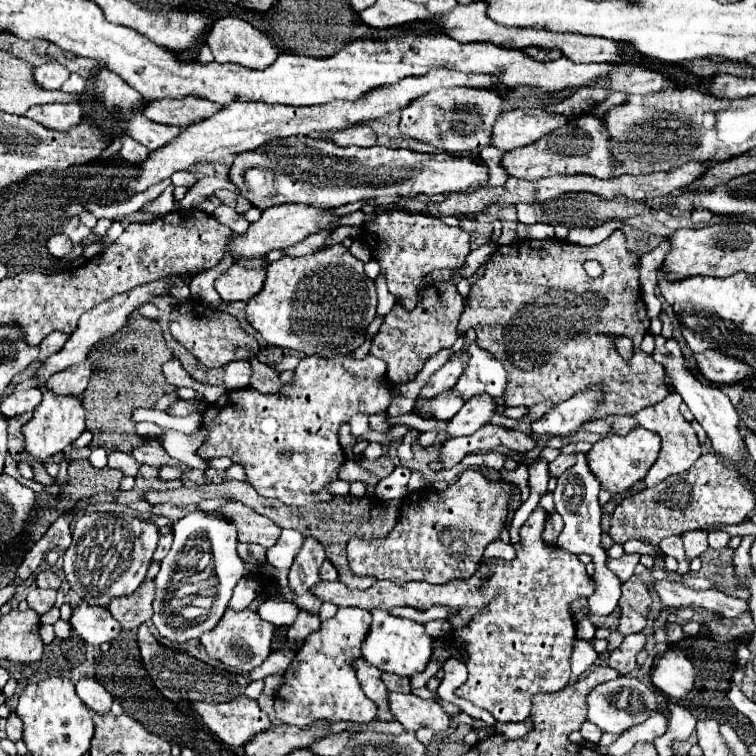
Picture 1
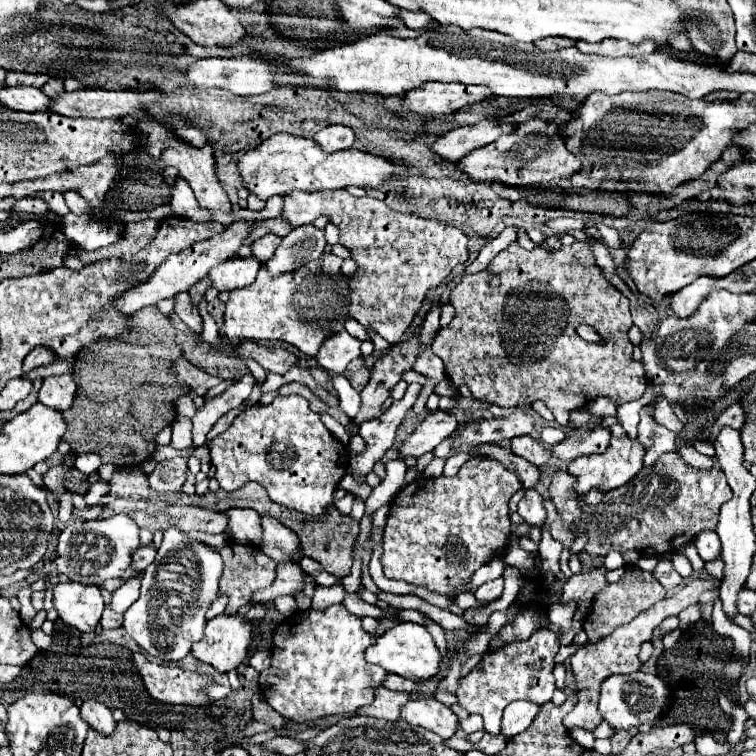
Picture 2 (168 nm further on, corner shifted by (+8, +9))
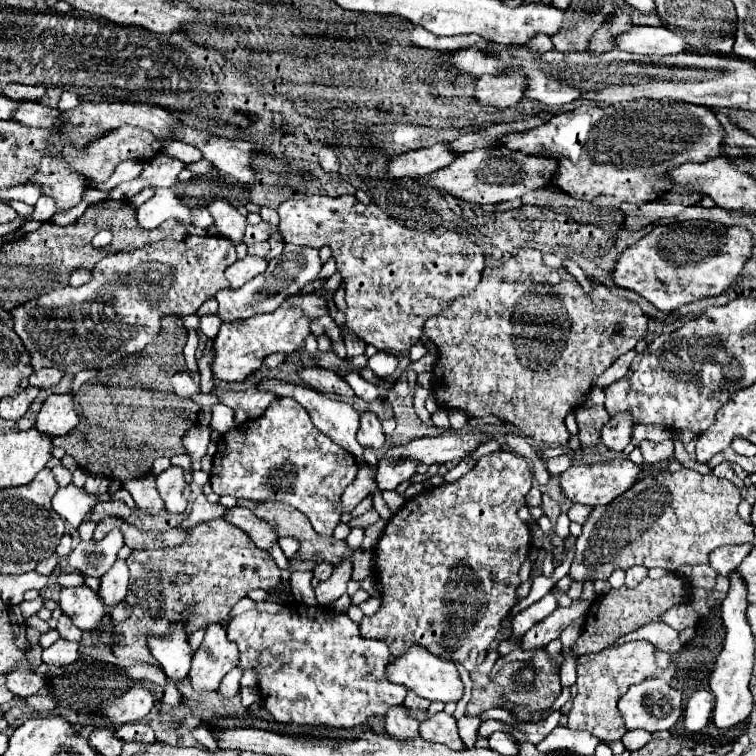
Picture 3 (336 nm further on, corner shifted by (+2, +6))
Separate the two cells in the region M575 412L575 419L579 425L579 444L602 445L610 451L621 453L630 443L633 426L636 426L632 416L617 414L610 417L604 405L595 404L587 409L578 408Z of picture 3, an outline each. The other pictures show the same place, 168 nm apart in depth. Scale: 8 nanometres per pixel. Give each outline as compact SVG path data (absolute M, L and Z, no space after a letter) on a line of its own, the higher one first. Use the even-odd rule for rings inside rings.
M591 405L591 407L578 408L575 414L577 425L579 425L578 442L581 445L601 445L600 432L603 426L609 422L609 414L604 405Z
M617 414L610 417L600 432L601 445L614 451L621 453L628 446L632 438L633 422L632 416L628 414Z

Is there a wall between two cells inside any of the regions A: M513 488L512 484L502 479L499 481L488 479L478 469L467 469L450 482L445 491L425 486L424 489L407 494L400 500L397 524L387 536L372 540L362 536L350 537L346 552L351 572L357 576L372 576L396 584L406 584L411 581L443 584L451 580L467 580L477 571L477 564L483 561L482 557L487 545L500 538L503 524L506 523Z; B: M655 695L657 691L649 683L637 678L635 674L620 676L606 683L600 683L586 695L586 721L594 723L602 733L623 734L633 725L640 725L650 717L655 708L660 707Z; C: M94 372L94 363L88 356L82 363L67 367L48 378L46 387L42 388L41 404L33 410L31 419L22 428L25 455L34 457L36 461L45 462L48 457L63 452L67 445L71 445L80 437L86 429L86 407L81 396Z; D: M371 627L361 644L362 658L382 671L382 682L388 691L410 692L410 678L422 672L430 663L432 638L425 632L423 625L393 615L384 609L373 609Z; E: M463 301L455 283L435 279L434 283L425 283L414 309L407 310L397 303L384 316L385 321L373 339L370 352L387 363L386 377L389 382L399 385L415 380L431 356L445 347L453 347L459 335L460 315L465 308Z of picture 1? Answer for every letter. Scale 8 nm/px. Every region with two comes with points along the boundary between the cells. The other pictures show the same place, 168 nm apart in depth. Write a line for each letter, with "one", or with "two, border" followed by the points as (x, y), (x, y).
A: one
B: one
C: two, border (46, 387), (57, 395), (78, 395), (80, 397)
D: two, border (382, 672), (392, 672), (409, 678)
E: one

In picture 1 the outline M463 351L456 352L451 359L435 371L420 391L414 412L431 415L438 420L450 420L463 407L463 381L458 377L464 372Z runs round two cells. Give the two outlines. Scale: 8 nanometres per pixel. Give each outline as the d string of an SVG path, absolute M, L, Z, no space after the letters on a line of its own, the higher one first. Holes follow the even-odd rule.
M463 351L456 352L451 359L435 371L427 383L420 391L420 397L431 398L444 390L450 389L455 386L456 380L464 372Z
M456 380L454 387L431 398L417 398L414 412L419 416L428 413L431 418L450 420L463 405L463 381Z

